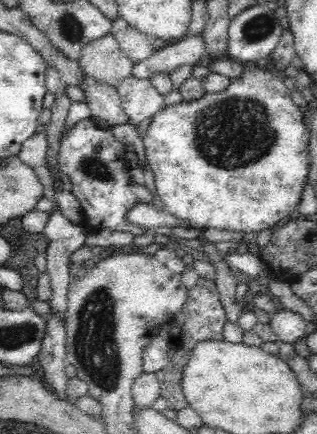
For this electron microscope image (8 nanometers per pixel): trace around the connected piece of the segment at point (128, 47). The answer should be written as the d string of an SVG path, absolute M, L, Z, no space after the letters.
M119 17L117 21L113 21L111 32L115 34L115 38L117 38L123 54L133 64L145 61L155 54L156 49L153 47L154 38L131 27L123 17Z

